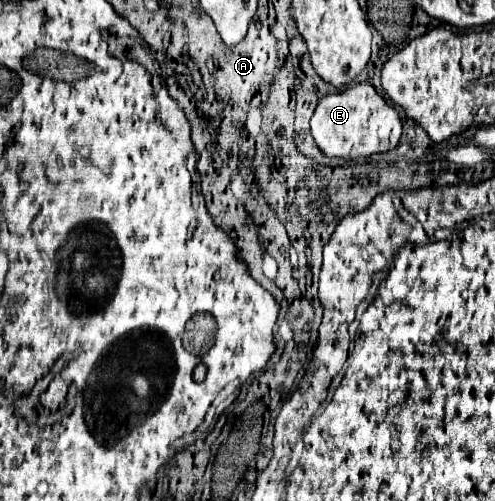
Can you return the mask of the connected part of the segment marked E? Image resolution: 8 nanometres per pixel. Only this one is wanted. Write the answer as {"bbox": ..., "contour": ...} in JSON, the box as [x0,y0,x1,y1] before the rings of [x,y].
{"bbox":[311,83,403,159],"contour":[[[351,83],[337,93],[325,95],[313,111],[311,135],[327,157],[357,159],[373,153],[385,153],[397,147],[403,125],[393,109],[371,83]]]}

